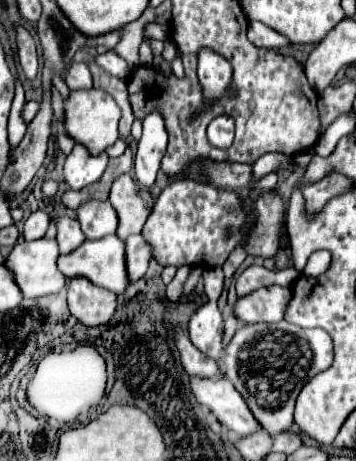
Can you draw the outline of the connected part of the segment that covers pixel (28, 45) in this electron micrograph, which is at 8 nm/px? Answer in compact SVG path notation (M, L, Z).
M22 24L16 26L16 56L22 66L22 72L26 80L34 80L38 72L38 54L36 54L36 42Z

